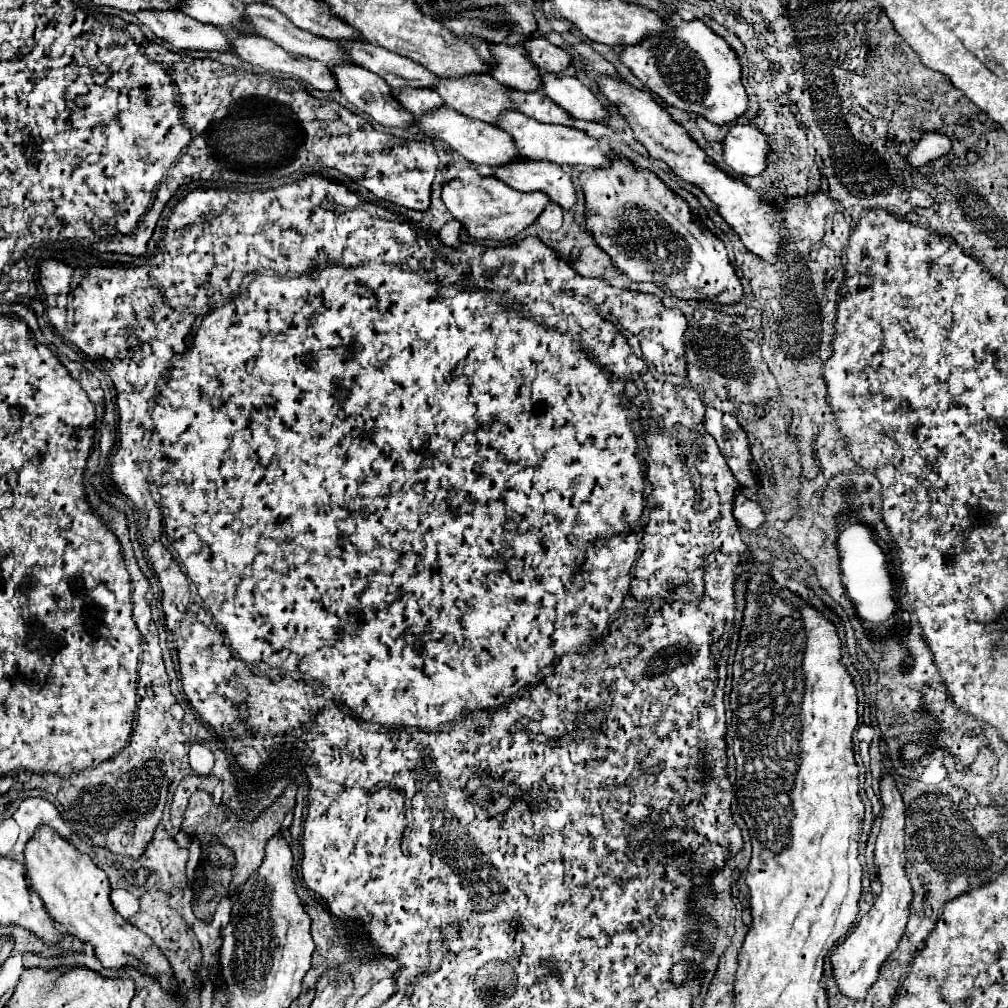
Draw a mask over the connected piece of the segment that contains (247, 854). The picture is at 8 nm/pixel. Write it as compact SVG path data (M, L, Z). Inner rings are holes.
M288 787L282 793L282 797L270 809L266 809L264 815L260 815L260 819L248 823L248 821L242 821L242 819L236 819L224 805L216 807L212 803L212 795L208 795L206 791L198 791L198 793L192 795L192 799L190 799L190 803L188 803L186 811L184 811L184 833L188 837L198 837L198 843L202 847L202 859L210 851L212 839L220 841L224 847L228 845L228 849L234 853L236 865L232 869L230 895L238 893L240 885L244 885L248 881L248 877L260 867L260 863L264 859L264 847L266 847L266 843L280 831L284 817L294 809L294 803L296 803L294 797L296 797L296 787Z

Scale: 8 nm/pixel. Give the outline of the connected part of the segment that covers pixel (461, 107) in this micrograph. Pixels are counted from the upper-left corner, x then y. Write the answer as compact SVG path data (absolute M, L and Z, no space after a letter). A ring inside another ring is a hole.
M466 75L464 79L440 79L436 93L444 103L468 117L494 125L504 111L516 109L508 87L492 75Z

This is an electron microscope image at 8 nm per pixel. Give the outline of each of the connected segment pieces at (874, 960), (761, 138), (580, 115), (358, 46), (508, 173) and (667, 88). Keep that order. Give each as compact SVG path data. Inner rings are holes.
M890 775L882 777L880 783L880 801L882 801L882 827L876 839L874 861L878 867L878 879L882 885L880 895L876 897L872 909L862 917L854 929L846 935L846 939L834 949L830 955L832 961L832 977L842 995L848 999L860 1001L866 999L870 987L876 983L882 963L888 955L896 949L900 937L904 935L908 915L910 915L910 901L912 901L912 887L906 877L906 851L904 851L904 817L906 809L902 803L902 795L896 789L896 783Z
M734 125L724 143L726 163L742 175L758 175L768 167L772 141L754 125Z
M544 73L542 89L556 105L564 107L564 111L568 111L574 119L600 123L610 117L608 109L598 101L598 97L576 77L564 73Z
M344 43L352 55L356 55L356 65L374 71L390 87L422 87L434 89L438 77L424 65L414 63L402 55L386 51L384 47L372 43Z
M524 159L522 163L510 163L508 167L498 167L496 177L522 193L542 191L548 195L550 203L562 209L572 209L576 203L576 189L568 173L556 163Z
M678 13L666 15L676 25L672 35L652 35L644 43L624 47L620 61L668 105L696 113L714 125L728 125L748 111L748 95L742 85L742 67L734 49L702 21L684 21Z

